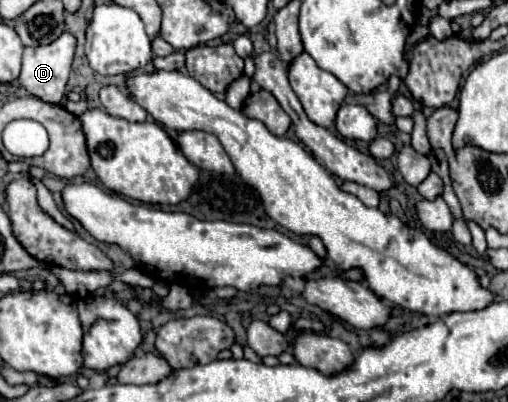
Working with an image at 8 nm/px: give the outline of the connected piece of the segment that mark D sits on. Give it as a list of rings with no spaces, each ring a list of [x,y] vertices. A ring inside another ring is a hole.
[[[64,32],[58,40],[54,40],[48,46],[38,46],[38,48],[24,48],[24,58],[22,58],[22,72],[18,76],[18,82],[36,98],[50,102],[50,104],[60,104],[60,98],[64,96],[72,58],[76,50],[76,40],[70,32]]]

